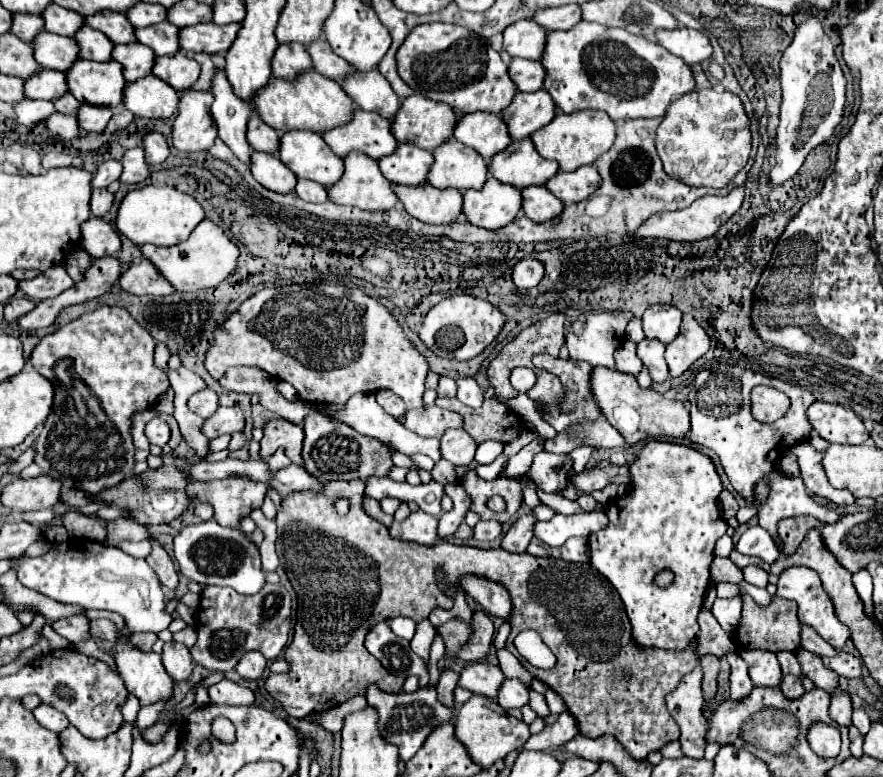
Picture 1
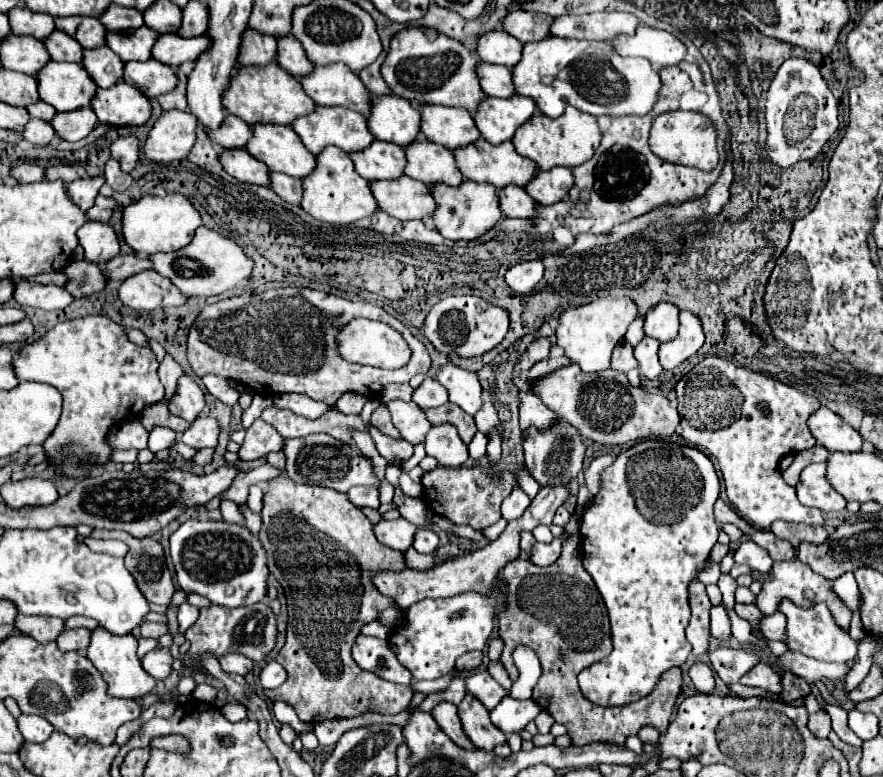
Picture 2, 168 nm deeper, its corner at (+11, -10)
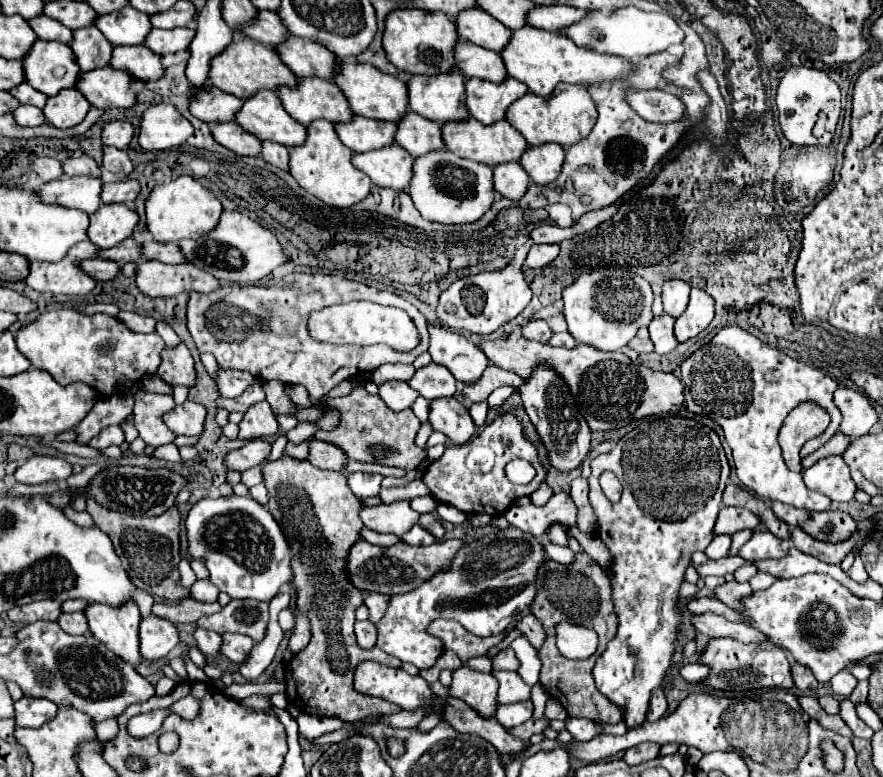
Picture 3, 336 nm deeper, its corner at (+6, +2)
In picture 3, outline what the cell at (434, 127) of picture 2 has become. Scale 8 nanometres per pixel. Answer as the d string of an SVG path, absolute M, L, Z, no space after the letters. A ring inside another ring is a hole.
M458 71L438 75L412 75L406 83L410 111L442 123L466 119L464 77Z

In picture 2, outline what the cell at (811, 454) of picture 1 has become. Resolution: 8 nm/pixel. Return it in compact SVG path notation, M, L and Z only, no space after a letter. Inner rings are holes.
M825 463L807 465L801 471L801 479L797 483L797 497L803 505L817 507L821 511L841 511L845 509L845 503L847 503L825 481Z

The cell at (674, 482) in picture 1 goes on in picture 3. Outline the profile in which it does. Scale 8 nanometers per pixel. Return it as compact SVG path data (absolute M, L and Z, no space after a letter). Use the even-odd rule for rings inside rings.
M678 415L642 419L638 427L626 433L610 453L592 459L592 475L588 477L590 503L598 517L598 535L612 553L612 599L620 621L616 637L608 643L606 651L596 661L594 679L598 691L624 711L624 723L628 729L640 727L646 721L650 695L660 685L666 669L670 667L678 623L682 621L682 615L676 609L678 589L684 581L684 571L690 565L692 553L704 551L714 537L712 529L720 511L722 491L726 487L728 475L730 465L716 431L698 423L696 419ZM604 471L612 471L624 487L622 499L618 503L610 503L600 489L598 477Z

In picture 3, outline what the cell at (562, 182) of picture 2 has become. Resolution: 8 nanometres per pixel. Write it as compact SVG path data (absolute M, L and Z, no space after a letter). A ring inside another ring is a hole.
M544 143L536 147L528 147L520 157L520 165L530 175L530 179L538 185L546 185L558 177L562 169L564 149L554 143Z

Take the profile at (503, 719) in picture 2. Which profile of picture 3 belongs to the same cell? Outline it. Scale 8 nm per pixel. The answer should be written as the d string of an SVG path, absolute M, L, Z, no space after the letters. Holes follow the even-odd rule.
M522 701L522 703L514 703L514 705L498 705L496 709L496 719L500 721L500 725L504 725L506 729L522 725L524 721L528 721L532 717L532 701Z

